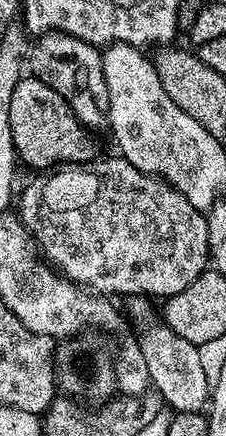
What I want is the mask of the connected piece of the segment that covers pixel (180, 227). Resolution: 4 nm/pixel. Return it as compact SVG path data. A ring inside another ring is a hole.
M122 156L102 157L61 164L60 175L54 176L48 183L46 195L34 195L44 199L46 207L42 209L36 209L36 203L32 201L31 187L28 184L23 186L18 197L18 205L20 201L18 216L32 234L32 240L36 242L39 252L65 277L101 295L124 293L123 295L149 295L154 299L157 299L156 297L167 299L178 295L178 291L186 291L186 287L190 287L190 283L194 283L194 279L198 279L200 274L205 272L210 261L207 216L201 210L195 209L168 182L143 173L138 167L125 161ZM98 197L104 197L104 207L88 207L88 221L76 219L72 223L62 223L66 227L60 227L60 213L58 213L60 209L64 211L84 209L84 205L90 205Z

